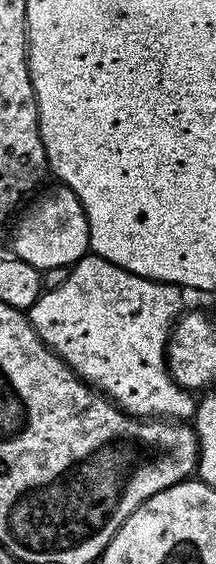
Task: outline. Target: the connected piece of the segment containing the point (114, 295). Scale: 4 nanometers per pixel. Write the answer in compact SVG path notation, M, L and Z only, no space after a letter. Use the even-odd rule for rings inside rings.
M89 254L76 261L75 264L68 268L68 277L66 278L66 282L62 282L62 286L41 291L40 296L34 302L34 306L30 306L26 309L26 315L29 322L32 323L32 329L39 334L40 341L42 341L43 344L48 347L49 350L51 350L51 352L57 352L59 356L61 356L62 359L64 359L64 361L67 362L76 371L77 376L79 376L81 380L87 382L89 385L91 385L91 387L103 392L104 395L107 396L108 399L116 405L116 407L123 408L129 416L139 416L141 418L188 418L193 415L194 400L191 400L191 398L188 397L191 395L189 395L185 389L181 388L180 385L172 379L172 375L168 373L168 337L172 334L174 322L179 320L182 315L182 307L180 308L180 303L182 303L184 300L183 295L185 296L185 293L181 291L181 289L175 284L161 284L158 280L147 280L145 276L139 276L133 272L128 272L125 268L119 268L114 262L110 262L106 258L102 258L101 256L95 254Z

